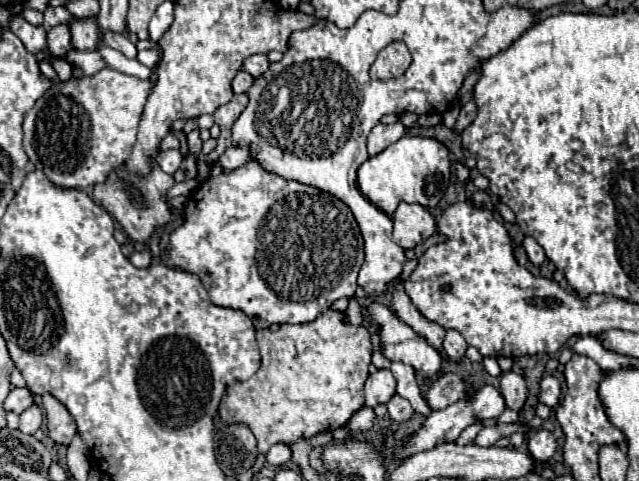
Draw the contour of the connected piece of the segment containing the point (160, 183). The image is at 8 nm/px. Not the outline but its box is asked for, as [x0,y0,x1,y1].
[92,166,176,242]

